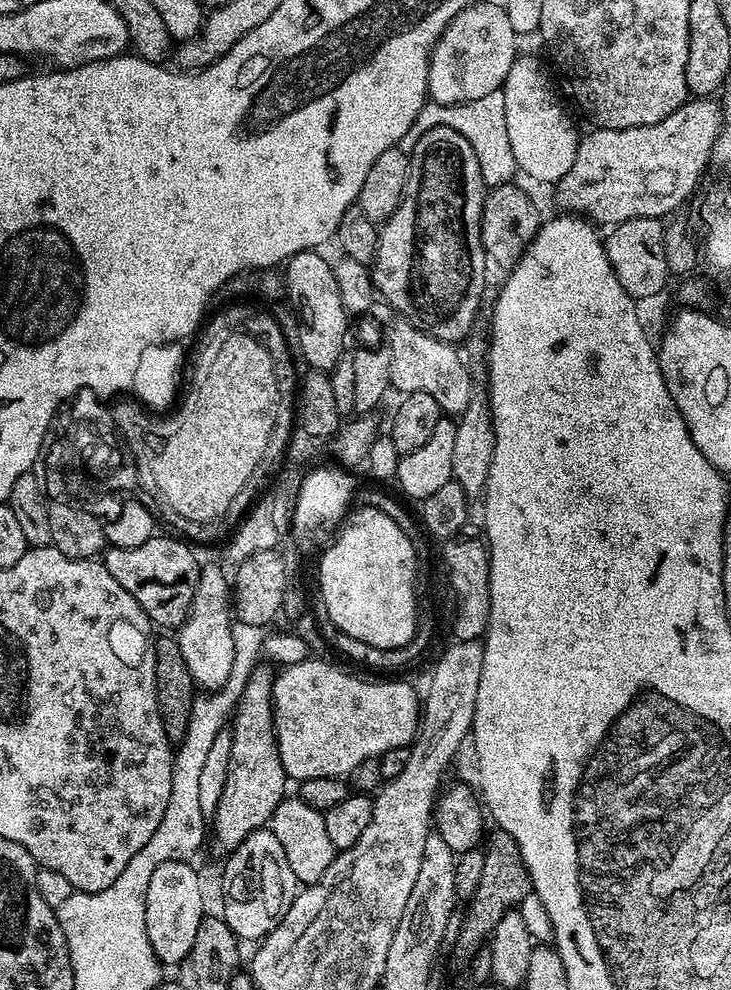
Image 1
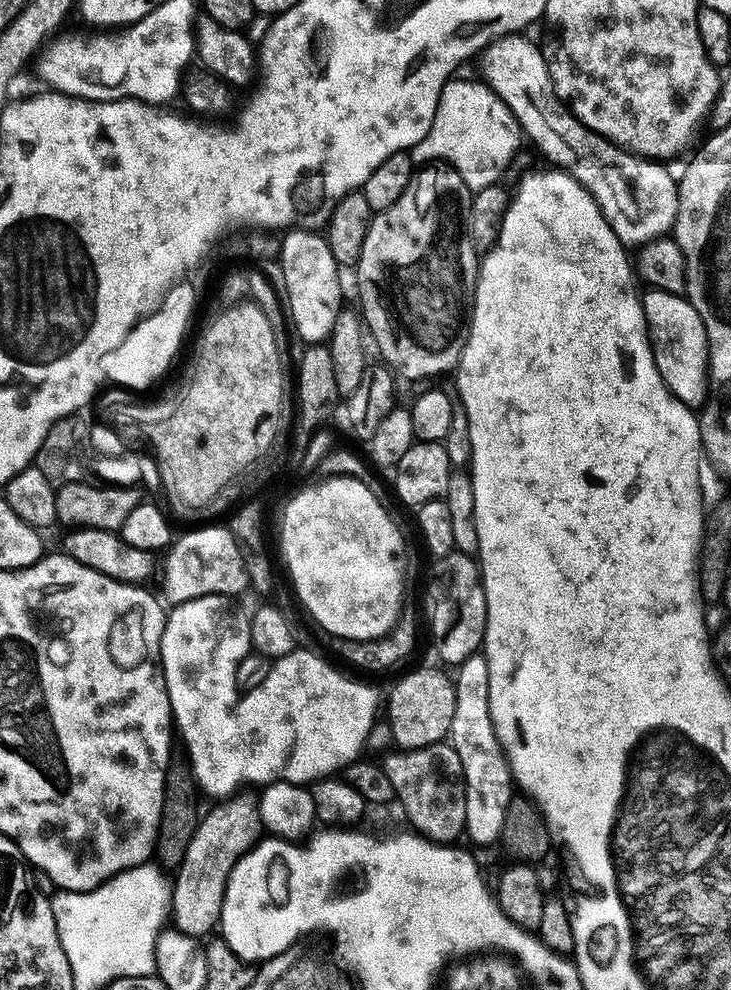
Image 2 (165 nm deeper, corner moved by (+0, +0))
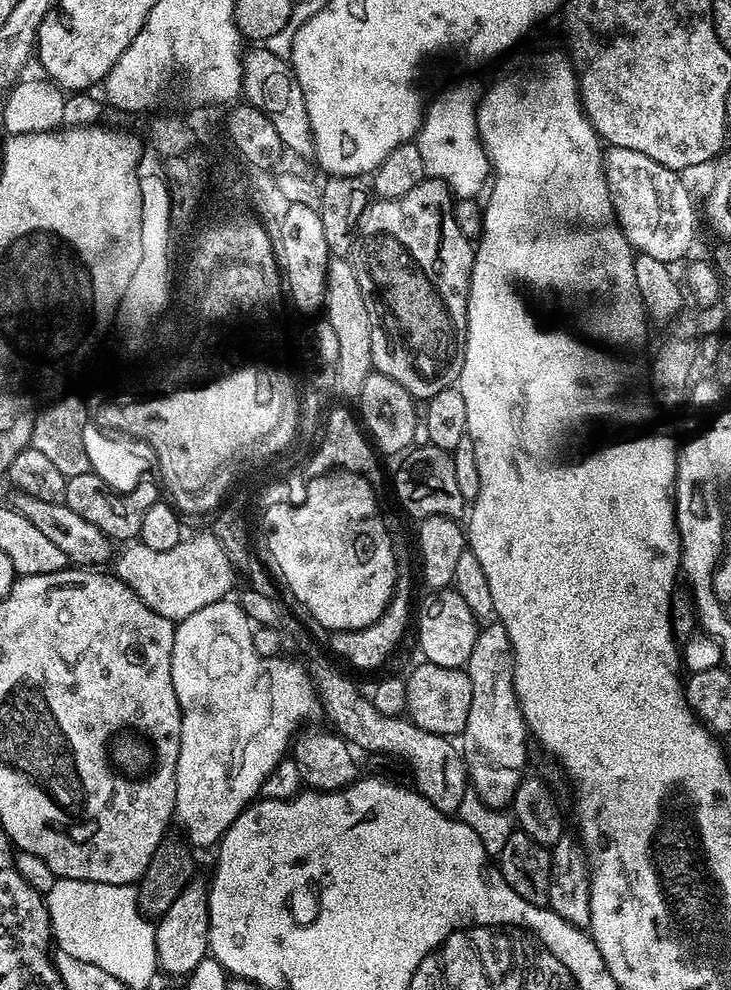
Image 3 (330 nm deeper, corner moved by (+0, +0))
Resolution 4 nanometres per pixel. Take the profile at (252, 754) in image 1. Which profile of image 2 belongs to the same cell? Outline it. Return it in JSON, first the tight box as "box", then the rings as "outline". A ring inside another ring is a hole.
{"box":[170,794,262,937],"outline":[[[233,794],[221,799],[217,808],[209,812],[207,809],[201,815],[200,824],[194,830],[194,838],[190,838],[190,846],[186,846],[180,867],[175,869],[170,916],[173,921],[176,919],[174,922],[179,931],[188,936],[207,937],[207,932],[219,925],[230,874],[241,858],[261,839],[262,825],[257,797],[240,795],[244,794]]]}

